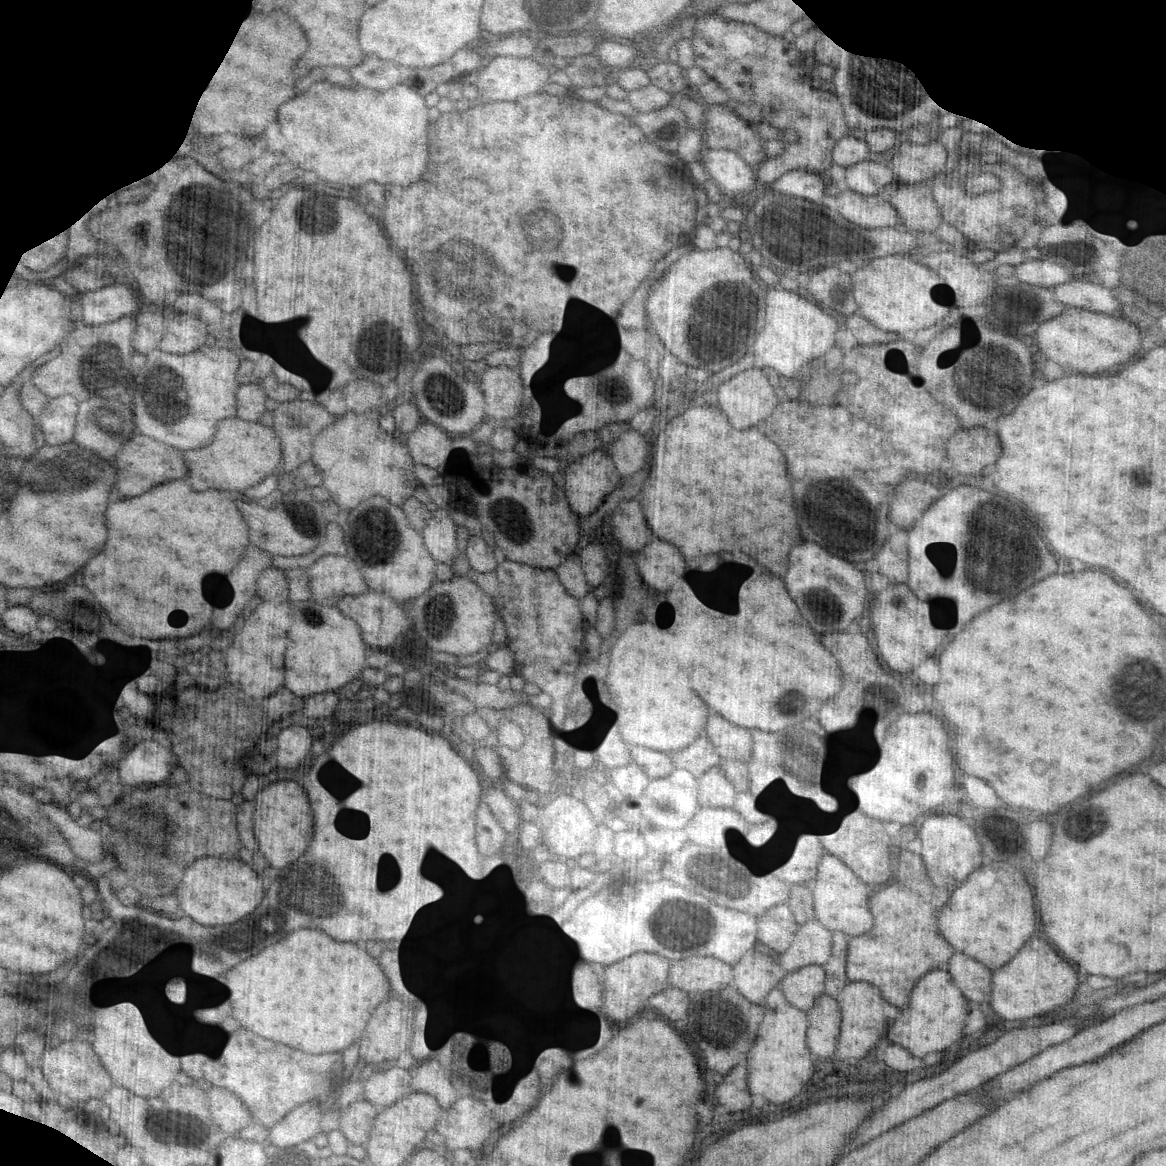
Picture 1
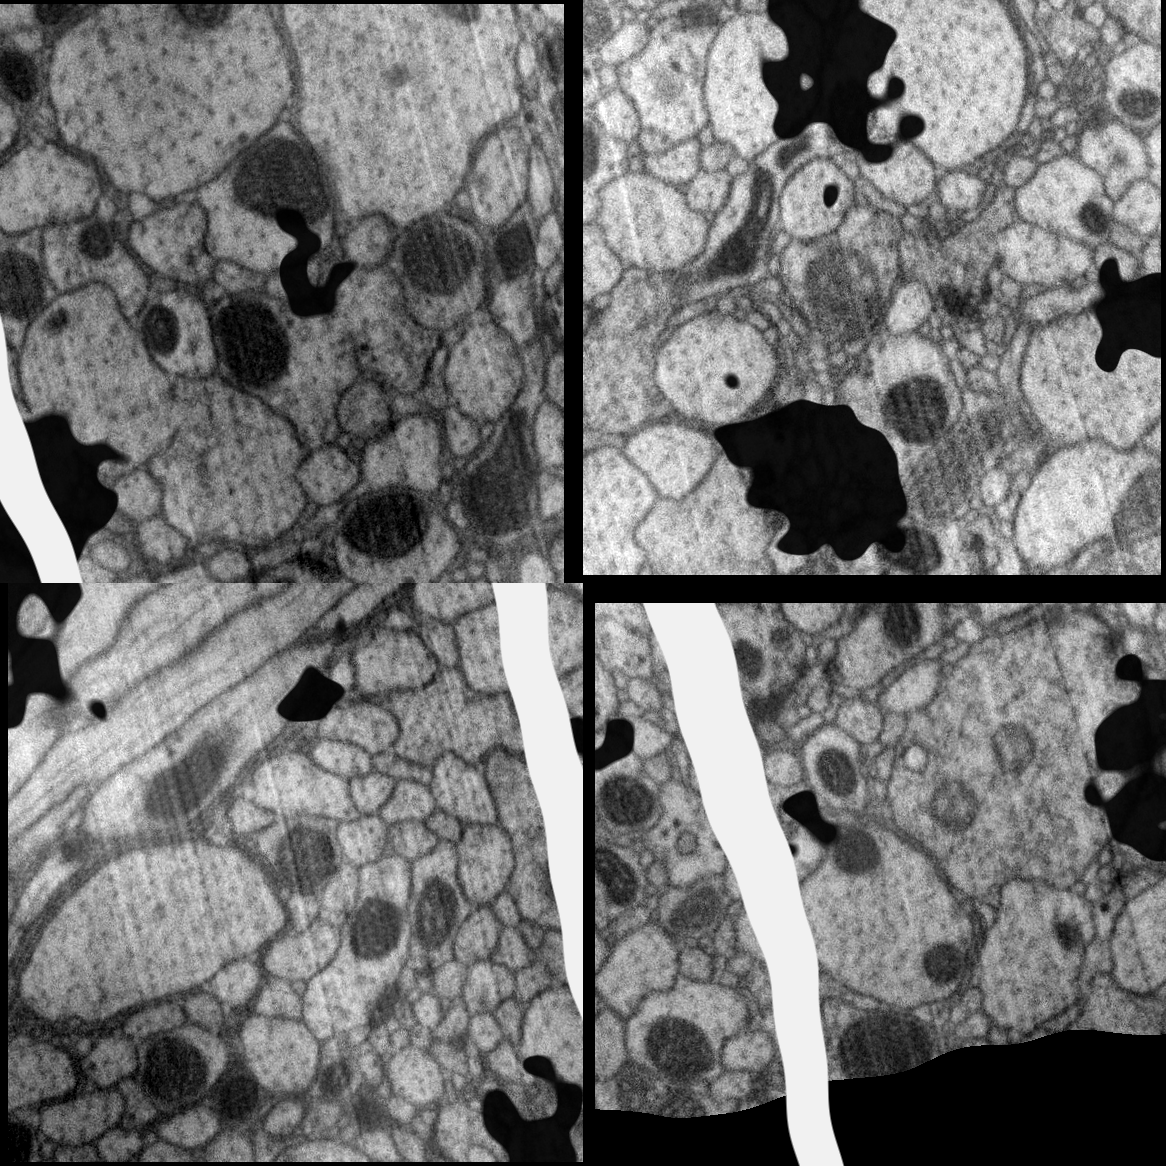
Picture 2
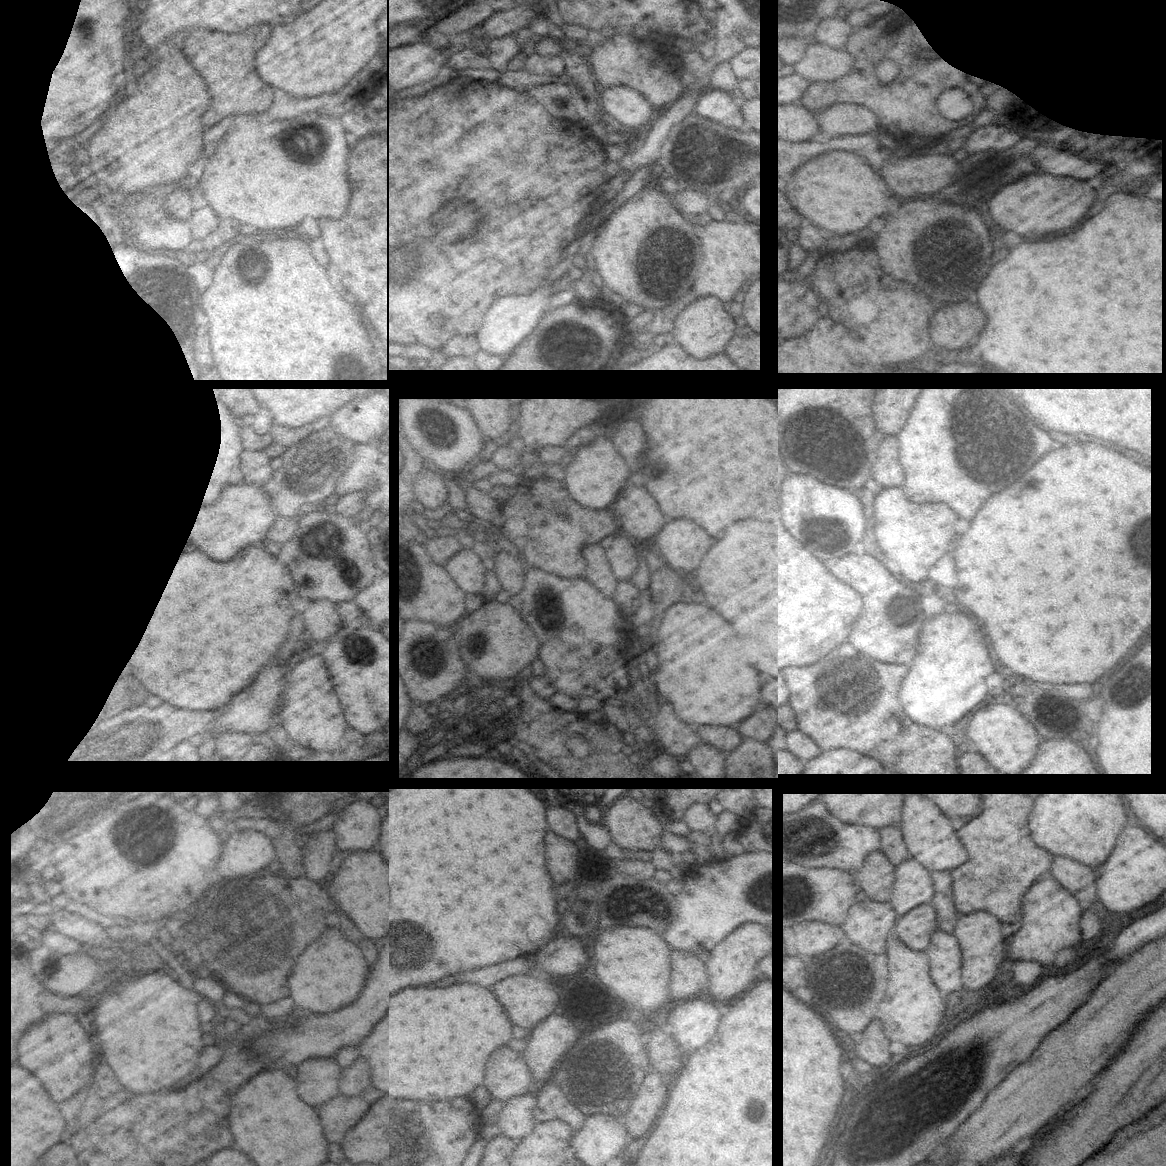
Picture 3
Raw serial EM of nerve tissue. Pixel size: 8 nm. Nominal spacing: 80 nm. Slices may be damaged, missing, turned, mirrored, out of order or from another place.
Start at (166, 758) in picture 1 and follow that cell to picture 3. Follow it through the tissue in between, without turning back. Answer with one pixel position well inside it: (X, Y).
(245, 853)

